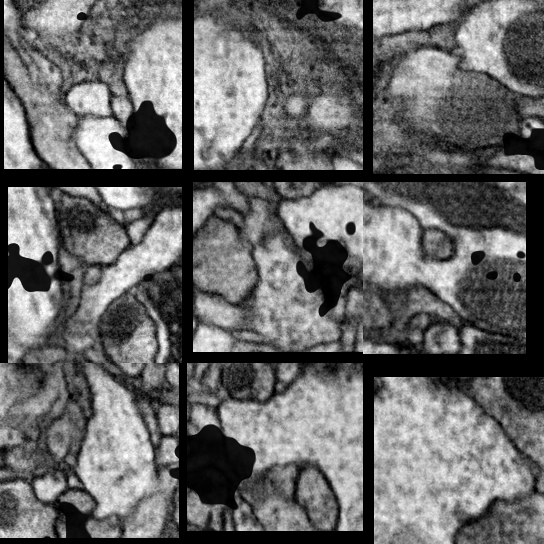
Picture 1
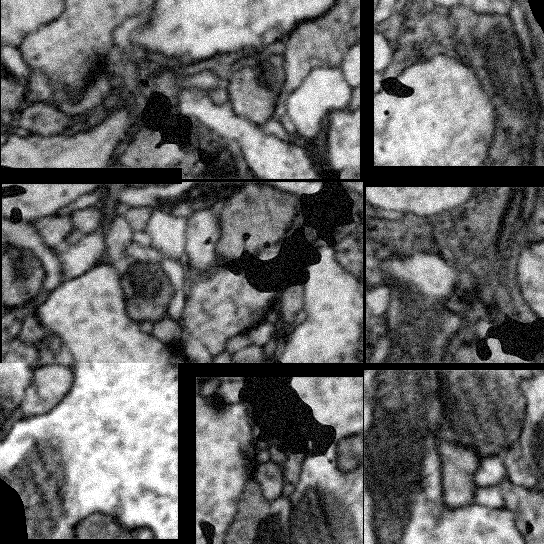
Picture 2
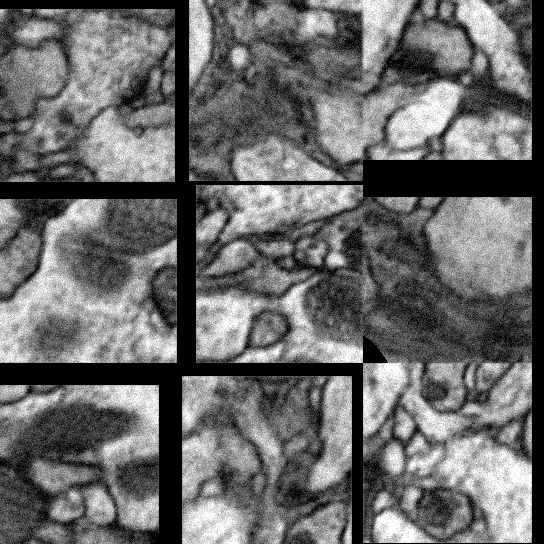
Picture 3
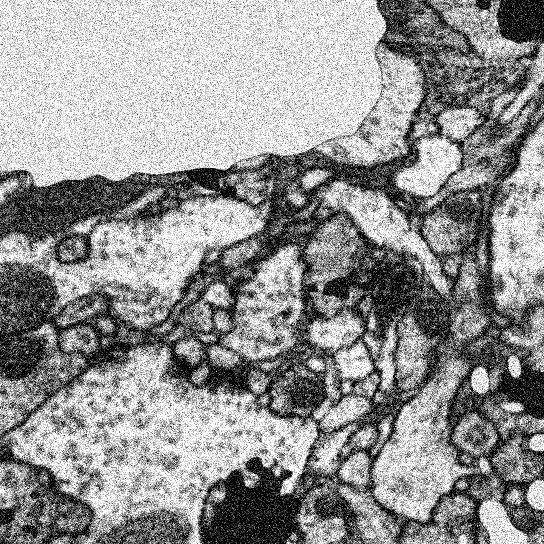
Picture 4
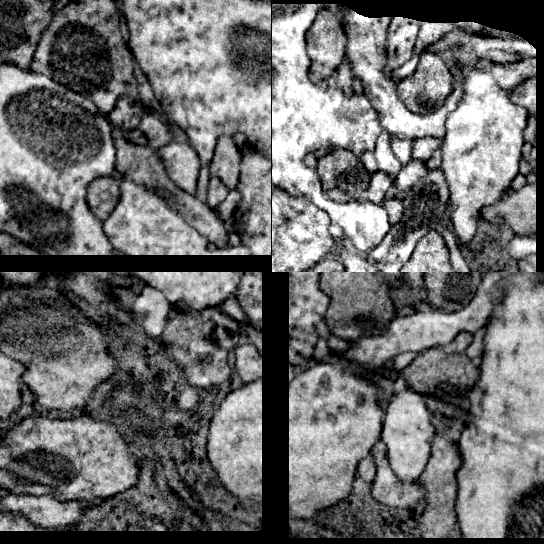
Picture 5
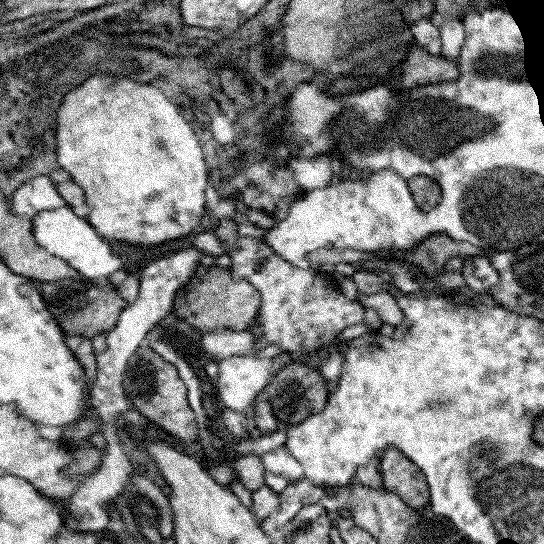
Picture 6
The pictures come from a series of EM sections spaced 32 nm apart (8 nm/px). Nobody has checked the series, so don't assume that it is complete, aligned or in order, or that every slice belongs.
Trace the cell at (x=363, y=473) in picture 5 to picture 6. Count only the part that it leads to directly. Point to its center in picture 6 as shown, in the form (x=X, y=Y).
(x=72, y=193)

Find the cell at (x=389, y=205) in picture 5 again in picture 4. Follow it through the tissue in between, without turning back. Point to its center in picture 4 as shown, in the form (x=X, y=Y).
(x=367, y=387)

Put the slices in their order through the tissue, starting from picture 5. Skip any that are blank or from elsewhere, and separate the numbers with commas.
5, 3, 6, 1, 2, 4

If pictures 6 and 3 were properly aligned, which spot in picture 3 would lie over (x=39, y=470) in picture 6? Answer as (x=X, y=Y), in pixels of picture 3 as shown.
(x=201, y=445)

